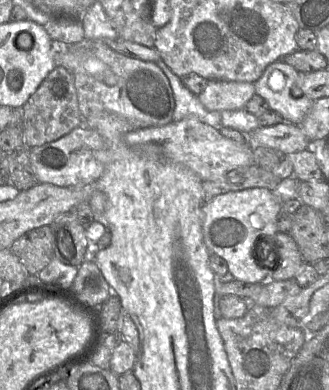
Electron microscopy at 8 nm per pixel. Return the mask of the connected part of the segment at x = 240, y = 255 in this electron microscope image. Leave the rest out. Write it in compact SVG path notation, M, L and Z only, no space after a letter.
M267 188L230 191L207 198L202 206L203 240L210 253L224 258L236 280L266 284L272 280L274 269L260 264L254 251L259 241L278 232L277 222L282 202Z

